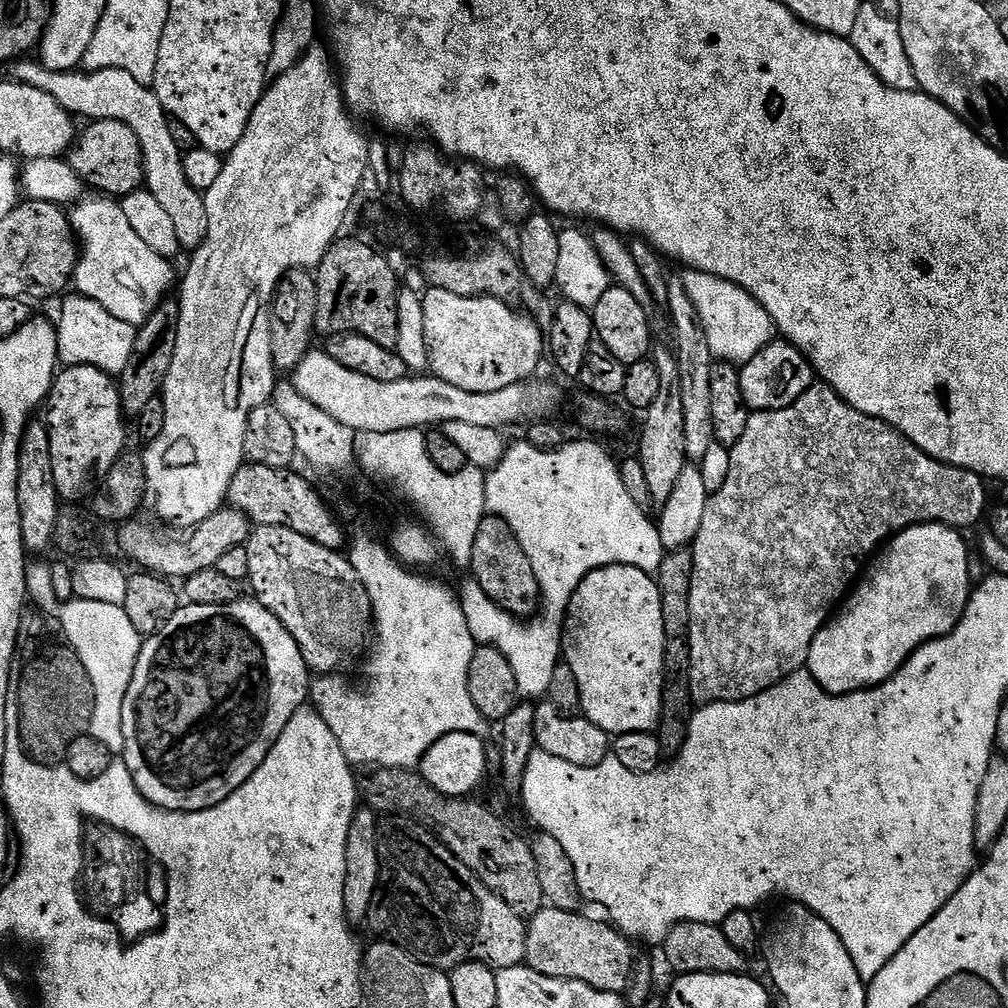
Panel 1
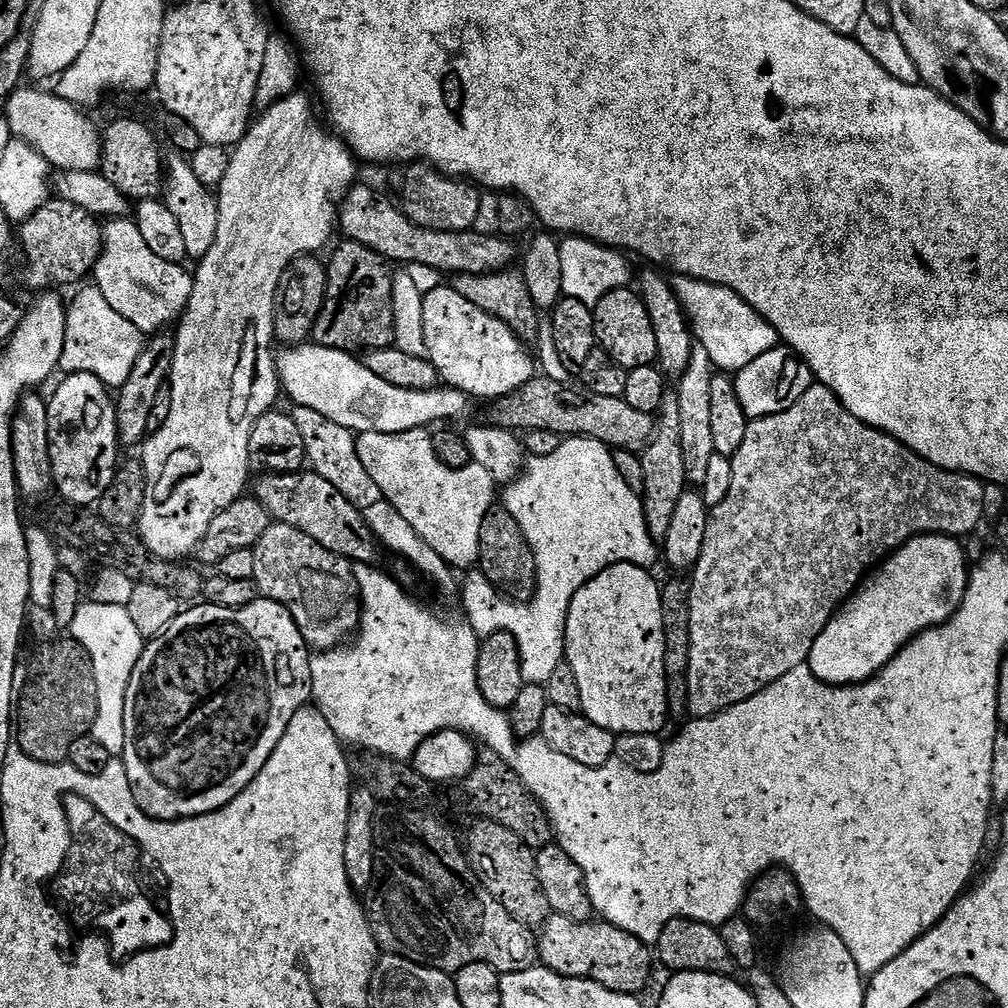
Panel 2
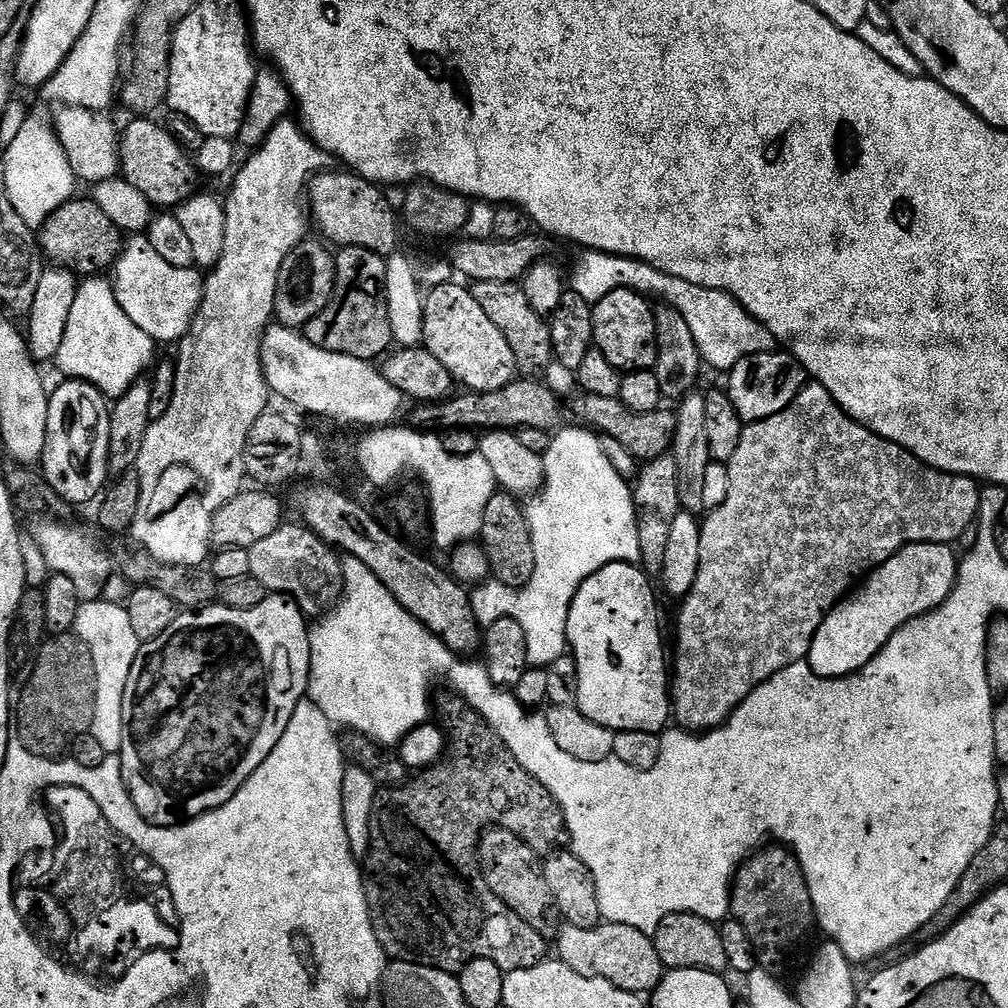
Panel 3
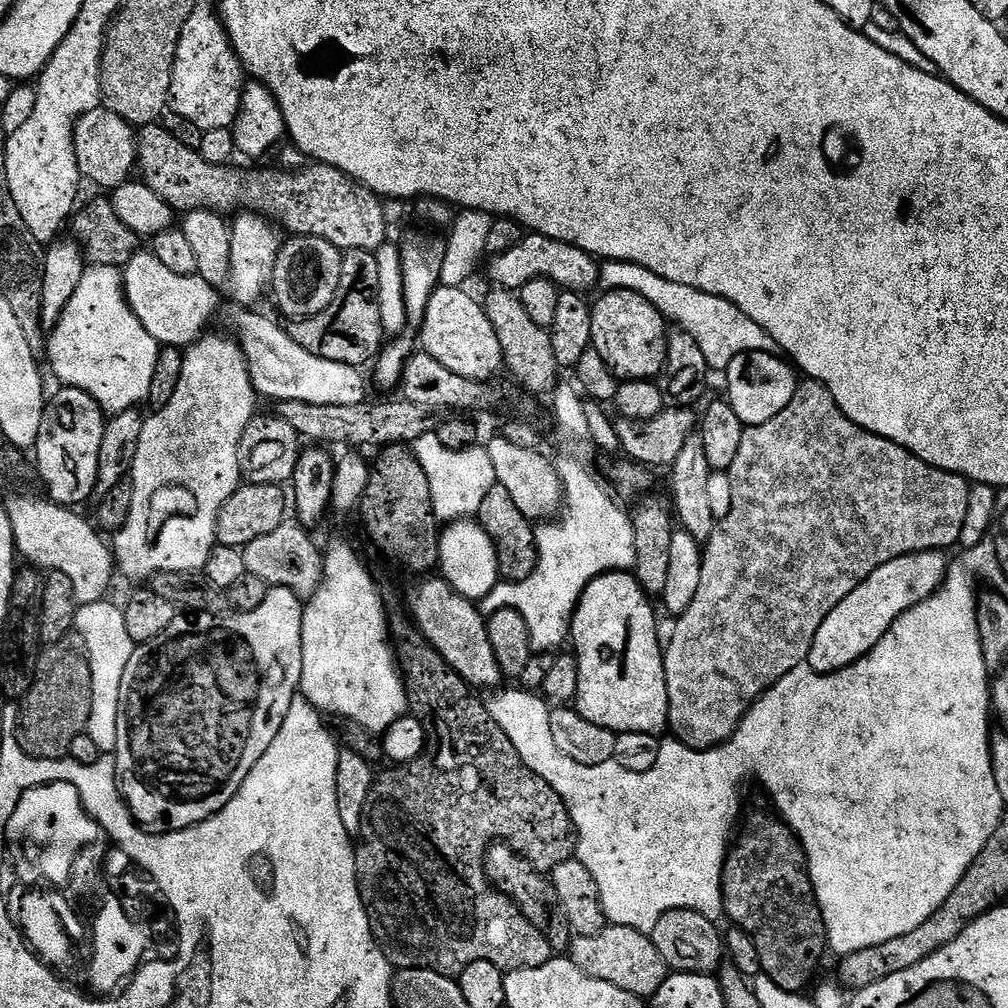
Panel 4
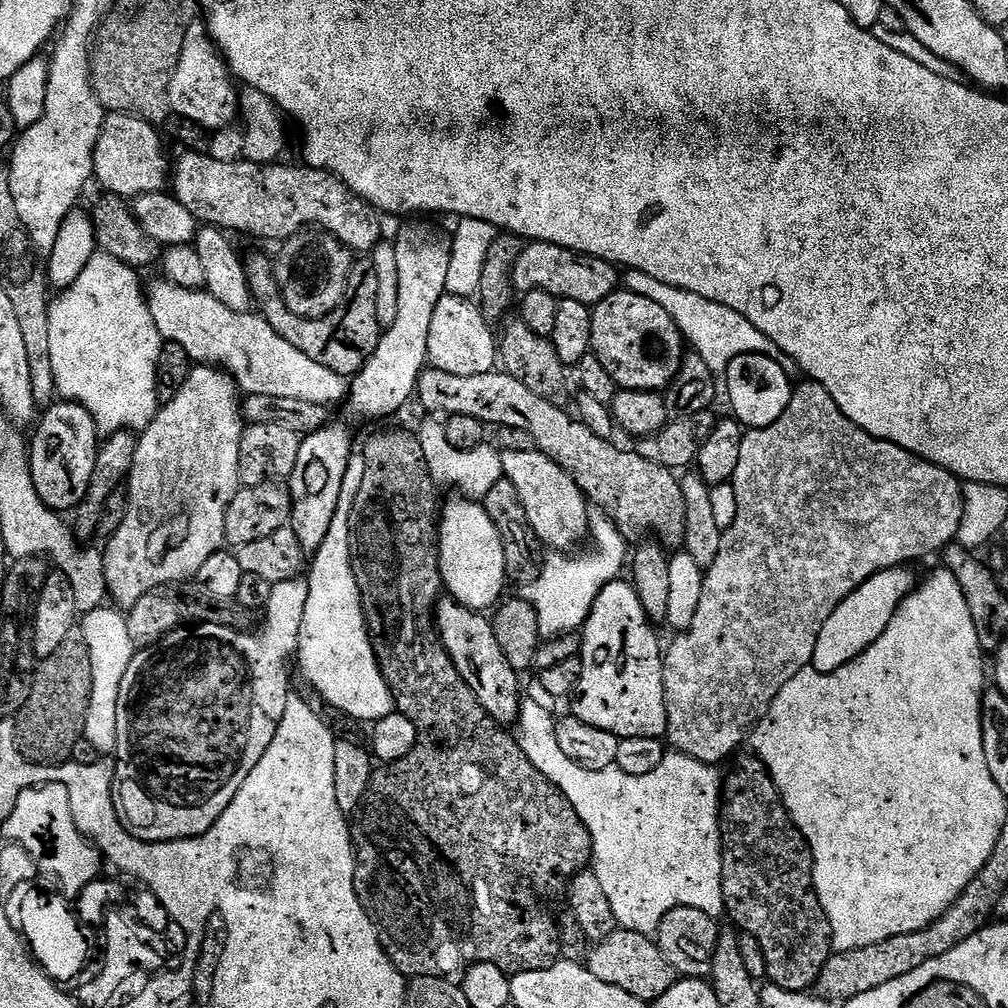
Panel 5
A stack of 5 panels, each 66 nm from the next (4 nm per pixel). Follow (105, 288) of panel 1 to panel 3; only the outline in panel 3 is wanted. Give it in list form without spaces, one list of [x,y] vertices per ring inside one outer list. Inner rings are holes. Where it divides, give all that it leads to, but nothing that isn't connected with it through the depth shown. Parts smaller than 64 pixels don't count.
[[[144,234],[133,235],[125,243],[111,269],[110,279],[118,306],[126,310],[126,318],[130,318],[138,330],[146,330],[153,342],[183,340],[204,297],[205,277],[195,267],[170,266],[170,262],[150,246]]]

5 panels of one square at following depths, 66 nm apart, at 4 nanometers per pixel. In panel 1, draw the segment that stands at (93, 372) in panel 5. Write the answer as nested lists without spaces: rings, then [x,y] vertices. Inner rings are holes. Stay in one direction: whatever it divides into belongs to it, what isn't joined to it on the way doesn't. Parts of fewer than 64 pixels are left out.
[[[72,294],[60,308],[56,330],[60,347],[59,363],[64,366],[94,366],[109,374],[119,374],[126,370],[126,362],[130,362],[130,354],[134,354],[137,331],[137,325],[122,322],[122,318],[114,318],[106,306],[85,296]]]

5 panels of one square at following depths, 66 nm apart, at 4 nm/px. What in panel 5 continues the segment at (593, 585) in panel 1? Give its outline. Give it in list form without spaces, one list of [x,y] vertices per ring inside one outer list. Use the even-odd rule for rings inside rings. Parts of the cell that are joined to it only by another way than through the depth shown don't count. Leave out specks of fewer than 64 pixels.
[[[627,579],[611,580],[600,591],[594,606],[590,610],[588,620],[582,629],[582,647],[579,658],[582,662],[582,678],[580,686],[571,697],[571,715],[576,716],[586,726],[598,726],[598,730],[606,730],[610,734],[626,738],[667,737],[668,715],[664,701],[664,658],[662,644],[656,637],[653,621],[649,620],[646,610],[642,610],[642,602],[638,602],[638,594],[632,589]]]

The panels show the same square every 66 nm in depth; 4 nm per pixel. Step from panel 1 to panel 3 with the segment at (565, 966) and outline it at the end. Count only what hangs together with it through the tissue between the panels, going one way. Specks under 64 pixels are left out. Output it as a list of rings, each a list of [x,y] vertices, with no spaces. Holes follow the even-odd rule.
[[[601,922],[595,928],[579,928],[573,924],[564,924],[554,940],[555,955],[578,974],[586,978],[602,978],[618,990],[651,994],[660,985],[665,967],[662,958],[658,958],[656,941],[653,937],[634,930],[634,926]]]

